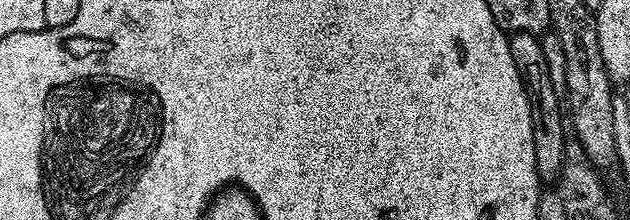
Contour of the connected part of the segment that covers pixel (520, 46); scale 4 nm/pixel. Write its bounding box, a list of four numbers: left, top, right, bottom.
[510,31,569,185]

